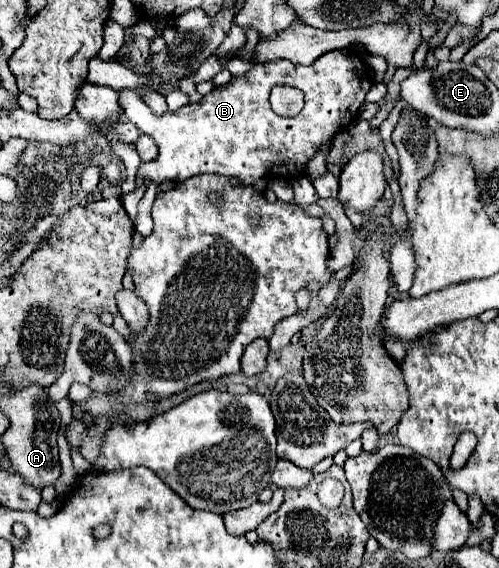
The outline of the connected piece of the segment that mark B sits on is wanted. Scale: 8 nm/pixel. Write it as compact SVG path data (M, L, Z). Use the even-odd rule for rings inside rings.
M351 47L351 49L335 49L331 53L325 53L309 67L293 65L291 61L269 61L269 63L257 63L253 69L241 77L233 77L231 83L223 87L215 87L209 95L205 95L199 103L189 103L177 111L167 111L165 115L157 117L151 113L151 109L143 103L143 99L133 89L119 91L121 107L125 109L125 117L145 135L149 135L159 149L159 155L155 161L145 161L139 167L137 179L143 181L175 181L183 183L193 175L199 173L219 173L225 177L239 177L245 185L255 185L259 179L269 177L285 177L295 179L305 173L305 165L315 157L319 149L329 149L331 139L335 133L339 133L347 123L353 123L359 115L361 105L365 103L367 91L373 87L371 83L371 71L363 57ZM273 85L291 85L305 93L305 107L299 115L287 119L277 113L273 113L269 105L269 93Z

